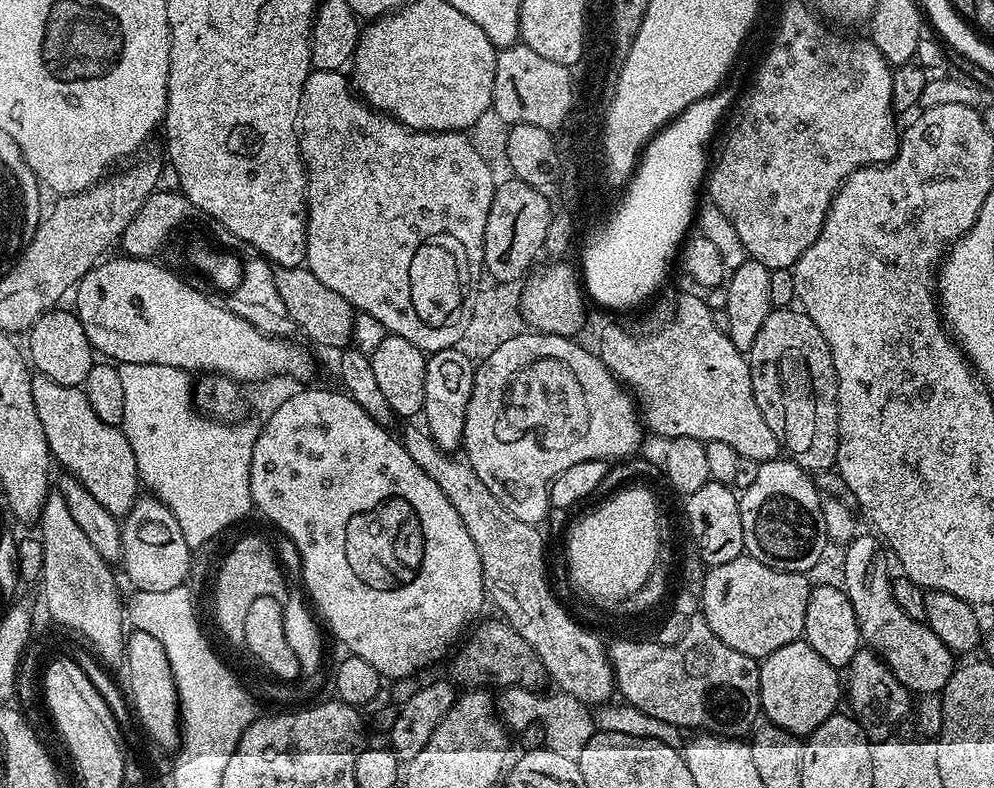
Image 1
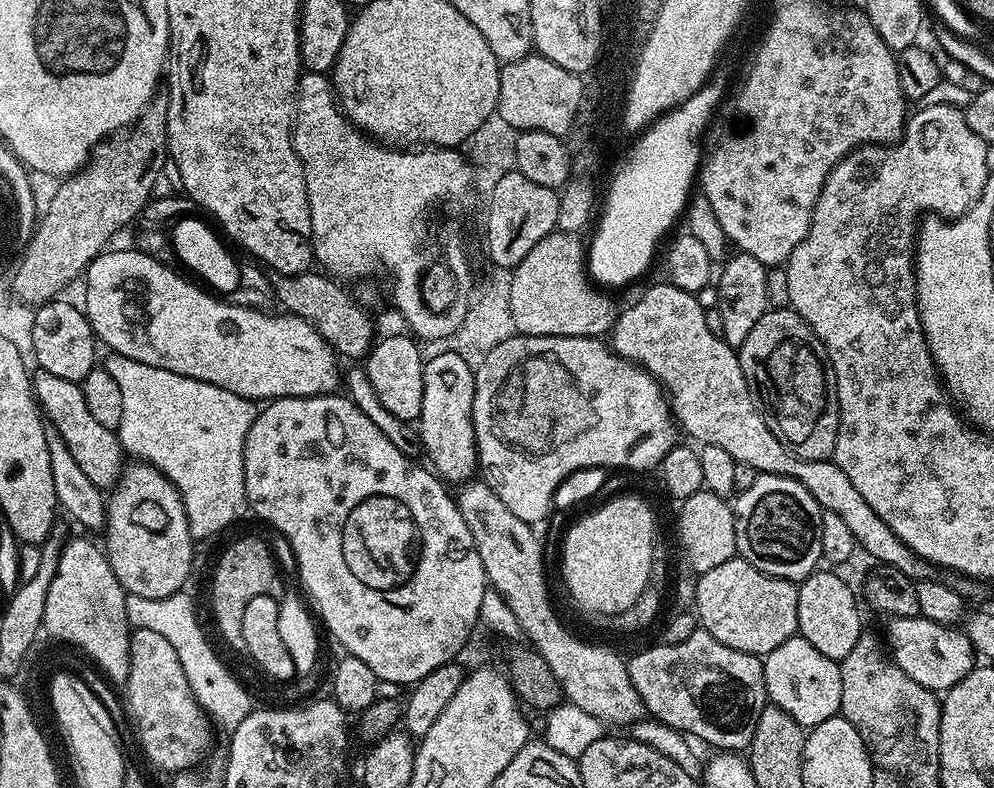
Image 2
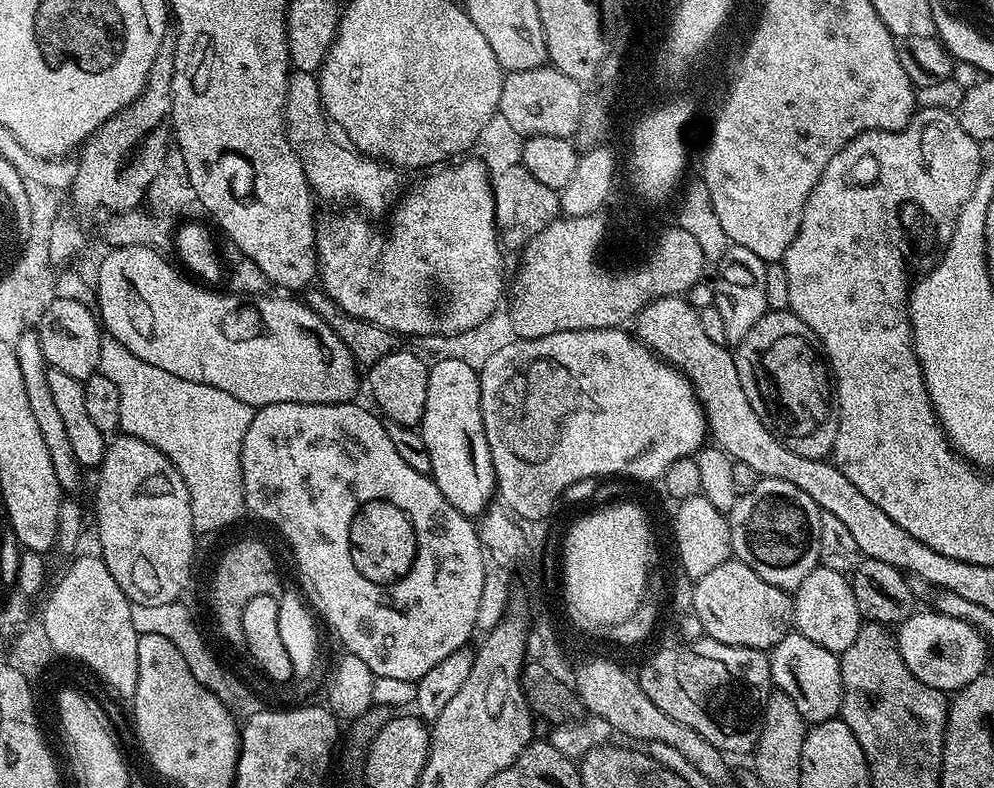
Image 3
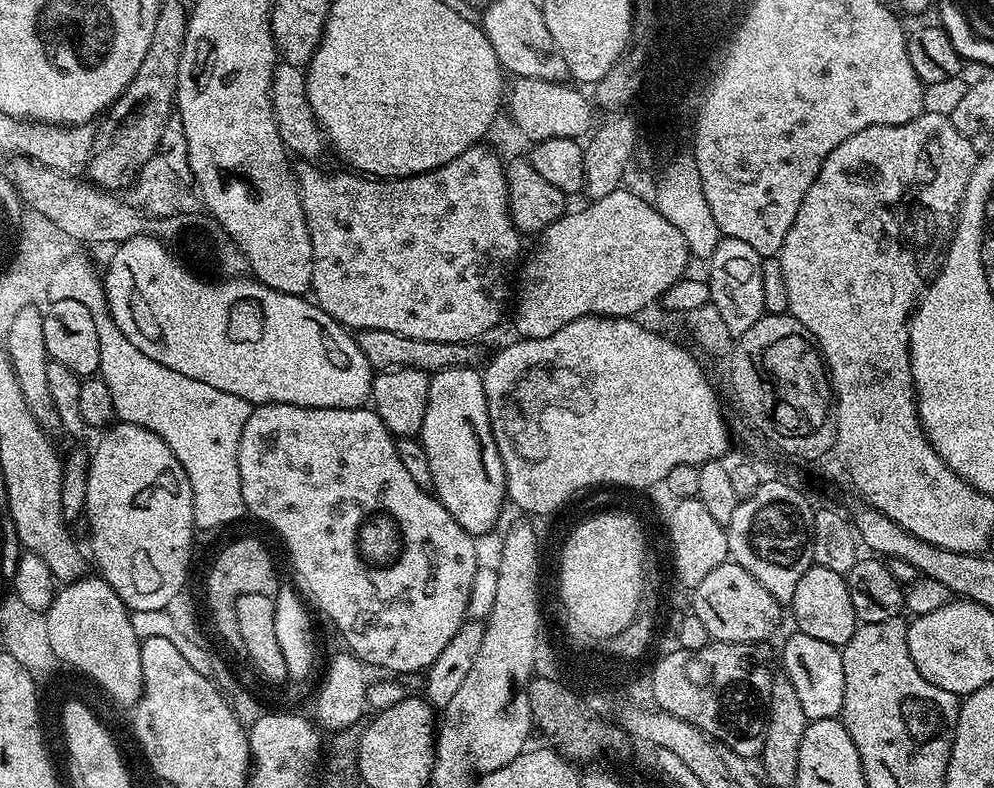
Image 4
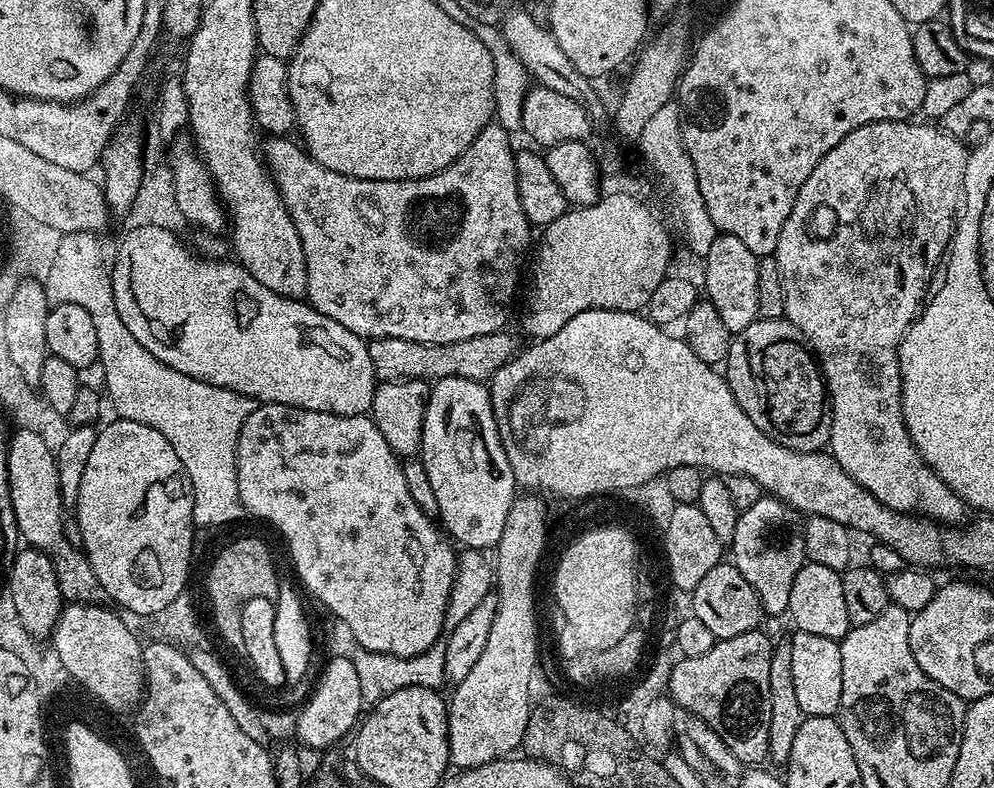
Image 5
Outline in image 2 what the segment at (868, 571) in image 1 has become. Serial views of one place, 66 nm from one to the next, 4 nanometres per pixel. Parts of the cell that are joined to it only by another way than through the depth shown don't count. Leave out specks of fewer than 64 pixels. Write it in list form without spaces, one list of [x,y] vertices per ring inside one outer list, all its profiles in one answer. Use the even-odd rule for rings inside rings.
[[[922,615],[897,616],[889,619],[887,624],[886,644],[892,660],[906,674],[910,674],[910,678],[914,678],[918,686],[928,688],[931,692],[947,692],[962,678],[966,678],[966,674],[970,674],[977,663],[978,656],[972,639],[959,627],[930,622]]]

